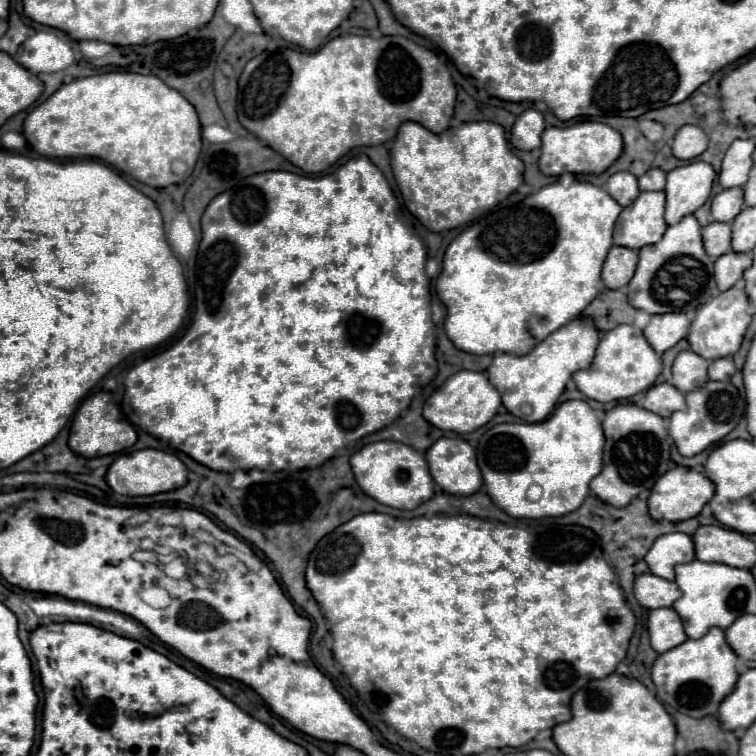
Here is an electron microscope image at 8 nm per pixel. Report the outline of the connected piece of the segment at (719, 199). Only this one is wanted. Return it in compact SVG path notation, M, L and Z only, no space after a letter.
M732 187L732 189L720 191L712 199L712 207L710 207L714 221L724 221L724 223L734 221L734 217L742 209L744 209L744 195L742 195L740 187Z

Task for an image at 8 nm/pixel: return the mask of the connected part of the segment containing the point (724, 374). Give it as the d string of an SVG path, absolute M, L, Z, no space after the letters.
M722 357L722 359L714 359L710 361L710 369L708 369L708 377L710 379L718 379L718 381L728 381L734 375L736 367L732 357Z

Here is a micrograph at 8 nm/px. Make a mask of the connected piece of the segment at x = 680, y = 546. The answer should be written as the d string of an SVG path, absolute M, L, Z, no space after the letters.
M670 533L658 537L646 555L650 573L668 581L674 581L674 567L678 563L690 561L694 561L694 543L686 533Z

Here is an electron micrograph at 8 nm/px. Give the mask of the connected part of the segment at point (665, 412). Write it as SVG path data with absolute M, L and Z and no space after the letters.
M660 383L660 385L652 385L648 391L646 391L646 397L644 397L644 403L642 403L644 409L652 411L652 413L658 413L662 417L670 417L674 411L686 407L684 403L684 393L680 393L674 385L670 383Z

